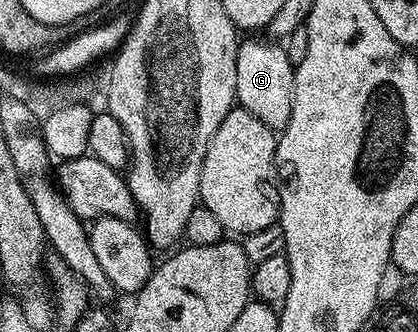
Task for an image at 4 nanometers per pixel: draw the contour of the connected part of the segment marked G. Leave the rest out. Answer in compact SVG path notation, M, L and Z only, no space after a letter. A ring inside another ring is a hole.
M271 39L246 41L237 51L237 87L235 100L238 108L249 111L265 127L272 131L282 131L289 123L295 98L295 66L289 63L287 50L282 44Z

